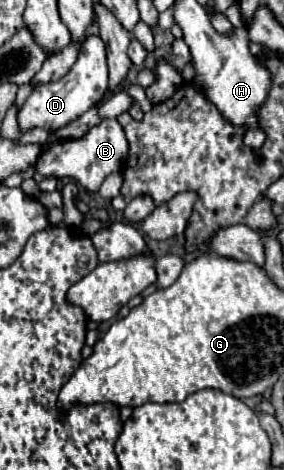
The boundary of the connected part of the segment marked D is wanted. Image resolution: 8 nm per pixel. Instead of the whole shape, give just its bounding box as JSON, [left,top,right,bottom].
[18,37,108,133]

